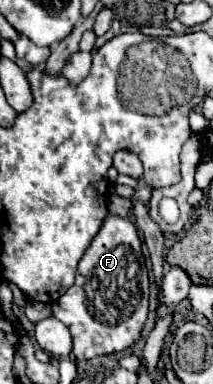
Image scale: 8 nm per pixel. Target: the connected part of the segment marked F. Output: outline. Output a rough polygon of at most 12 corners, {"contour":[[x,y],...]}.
{"contour":[[107,213],[53,315],[87,361],[143,335],[149,277],[131,219]]}

